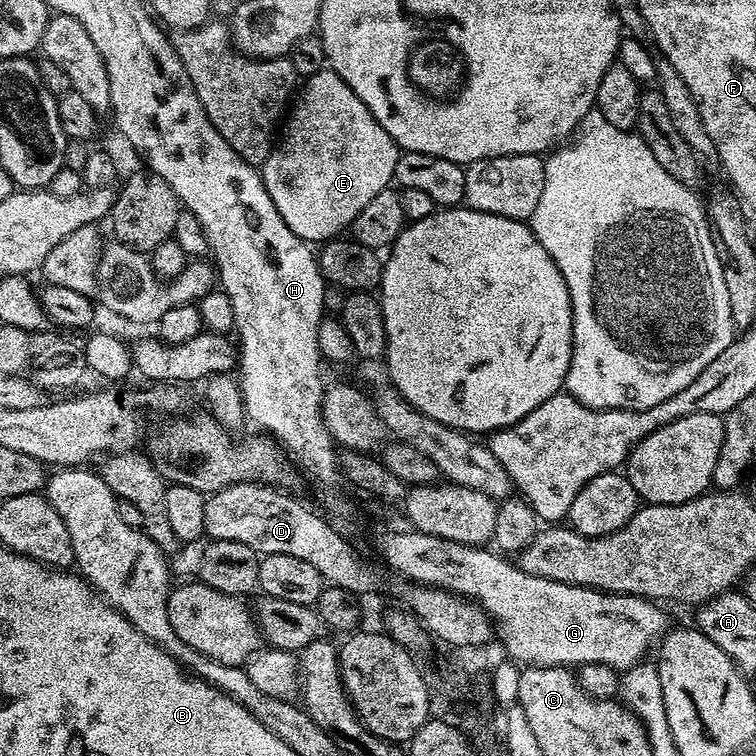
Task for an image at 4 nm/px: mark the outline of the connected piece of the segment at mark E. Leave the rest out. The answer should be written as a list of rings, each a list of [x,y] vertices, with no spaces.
[[[321,68],[313,76],[307,77],[303,84],[291,105],[290,115],[287,117],[288,129],[285,130],[284,137],[282,132],[278,143],[266,158],[262,175],[266,194],[270,194],[270,202],[278,206],[282,222],[286,222],[286,226],[290,226],[290,230],[294,230],[298,238],[309,242],[327,242],[339,237],[343,228],[344,231],[351,229],[358,210],[362,210],[362,206],[366,206],[366,202],[370,202],[374,194],[393,183],[394,166],[401,149],[397,148],[390,134],[382,130],[362,98],[358,98],[358,94],[354,94],[354,90],[350,90],[350,86],[346,86],[343,78],[331,68]]]

